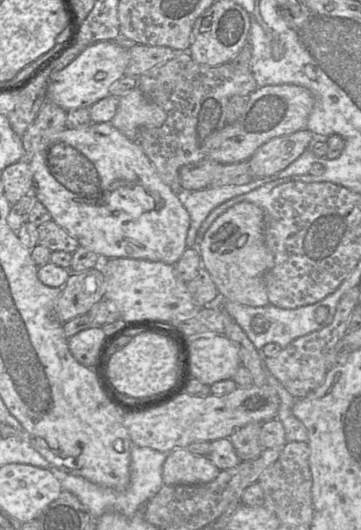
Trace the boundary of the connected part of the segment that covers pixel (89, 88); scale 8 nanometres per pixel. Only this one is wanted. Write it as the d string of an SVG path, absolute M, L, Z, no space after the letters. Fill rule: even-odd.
M118 37L114 41L101 41L94 43L87 48L73 61L56 73L51 73L47 88L47 101L55 103L67 112L78 108L89 108L99 100L109 96L110 86L125 75L125 70L129 62L127 48L116 42L124 38Z

